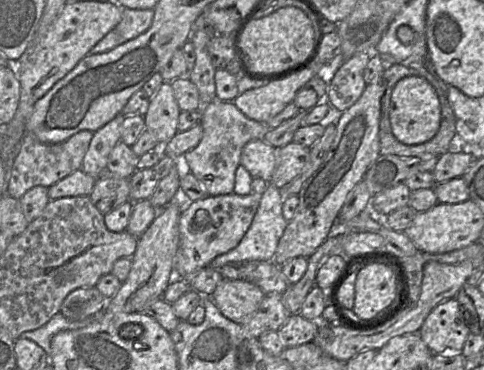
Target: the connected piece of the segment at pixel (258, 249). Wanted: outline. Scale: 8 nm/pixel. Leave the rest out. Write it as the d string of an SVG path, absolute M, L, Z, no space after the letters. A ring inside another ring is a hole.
M270 184L261 195L258 210L240 243L227 253L221 254L213 259L210 266L216 269L225 264L235 262L273 261L278 242L288 223L282 212L284 198L285 195L282 190Z

